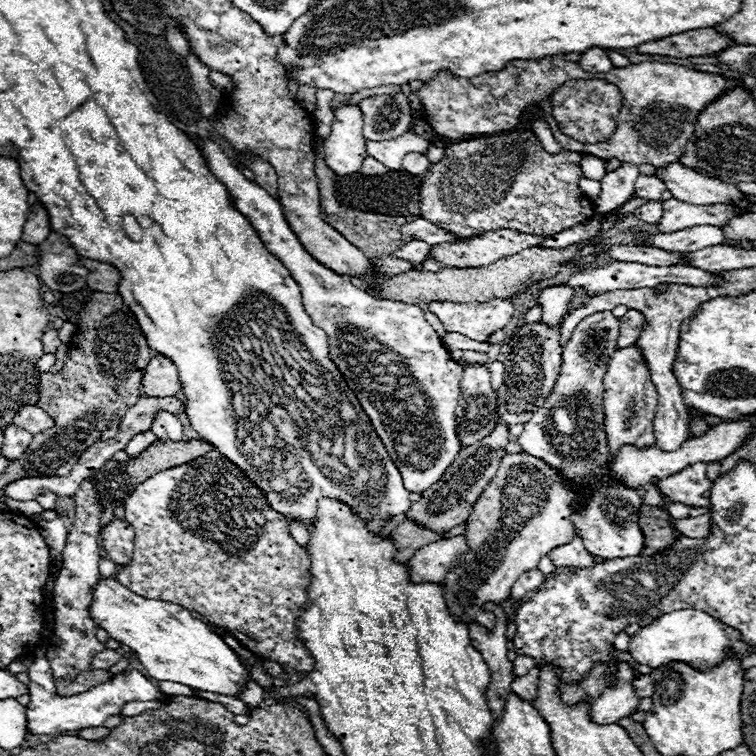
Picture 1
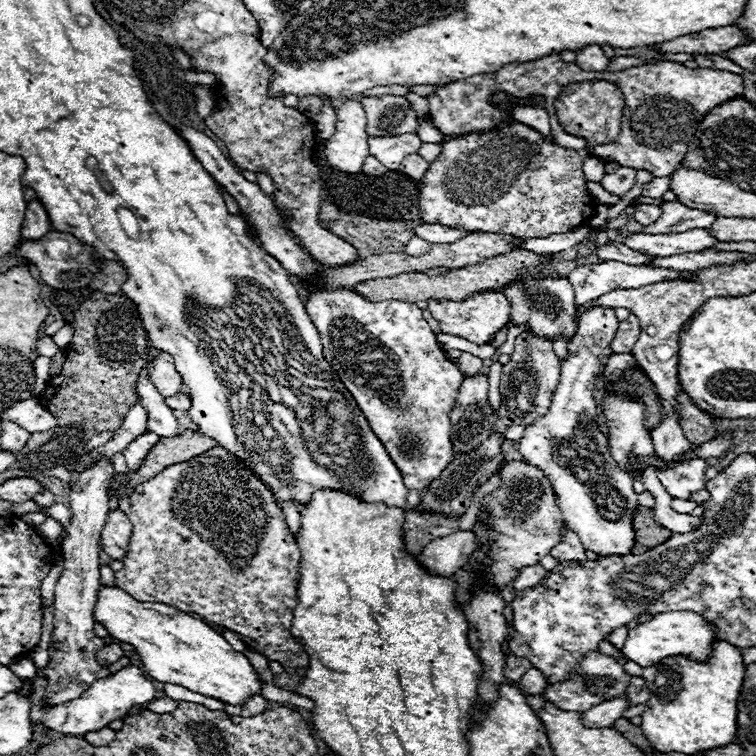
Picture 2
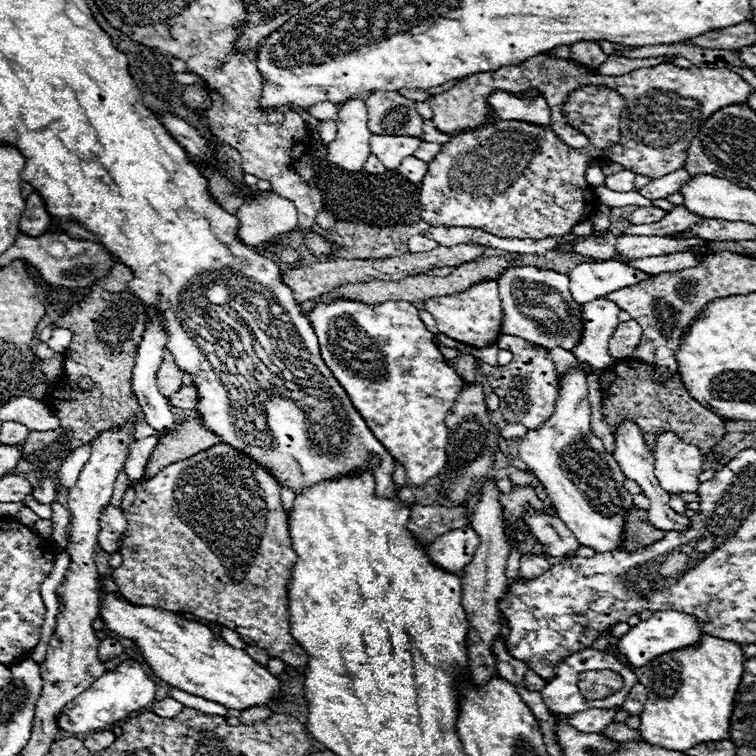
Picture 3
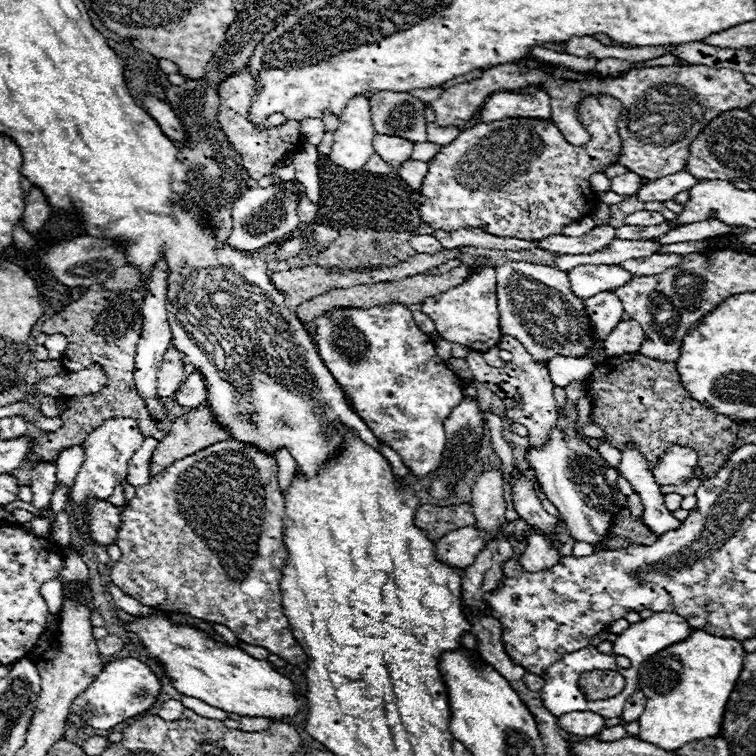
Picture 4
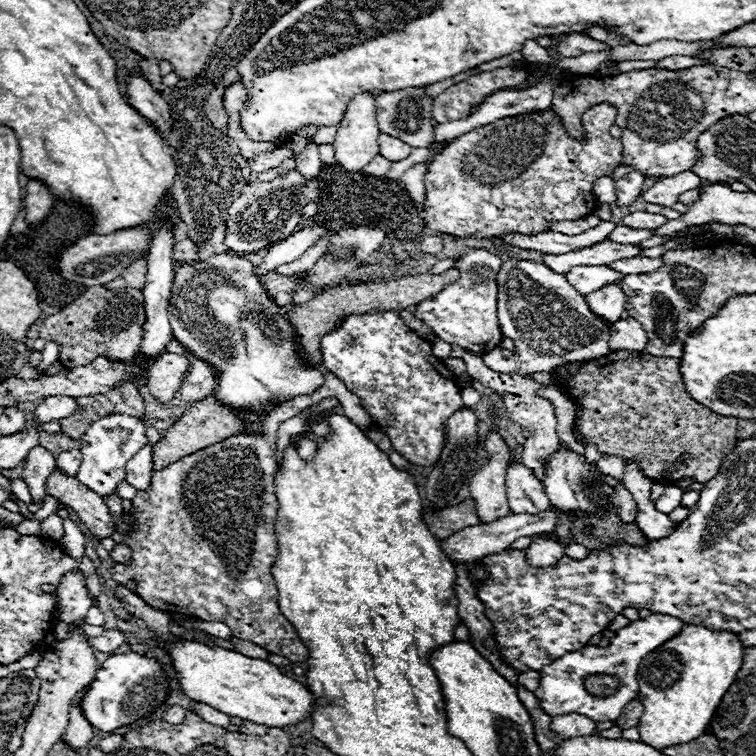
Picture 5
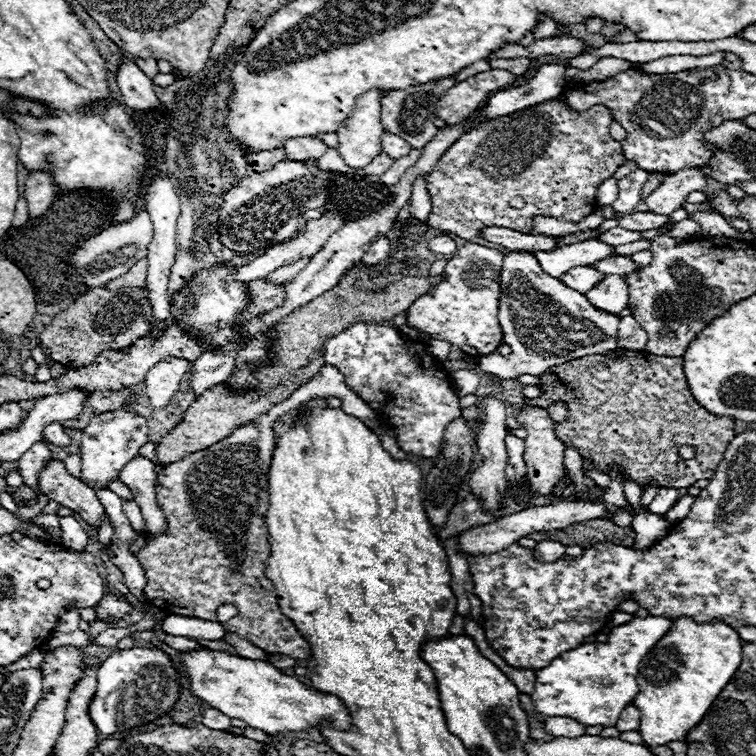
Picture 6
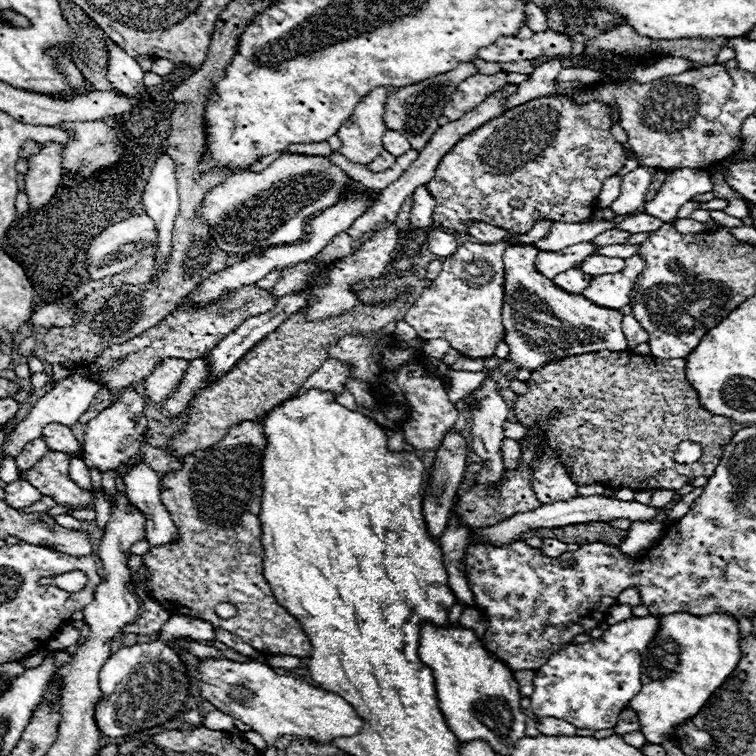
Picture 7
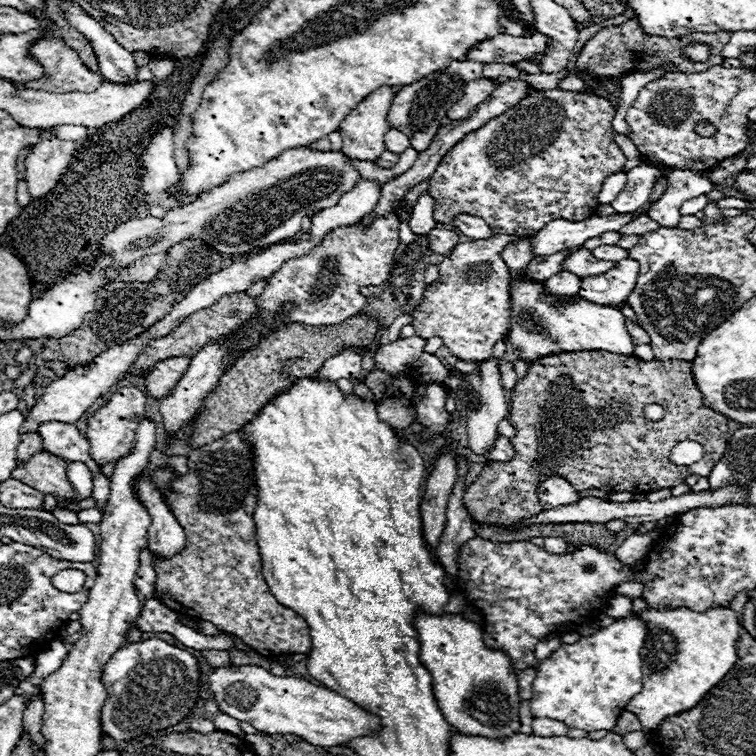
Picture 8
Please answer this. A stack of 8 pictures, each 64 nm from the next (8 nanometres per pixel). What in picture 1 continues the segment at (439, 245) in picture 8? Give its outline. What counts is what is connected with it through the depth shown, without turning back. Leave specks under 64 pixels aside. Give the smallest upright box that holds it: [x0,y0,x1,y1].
[394,240,430,264]

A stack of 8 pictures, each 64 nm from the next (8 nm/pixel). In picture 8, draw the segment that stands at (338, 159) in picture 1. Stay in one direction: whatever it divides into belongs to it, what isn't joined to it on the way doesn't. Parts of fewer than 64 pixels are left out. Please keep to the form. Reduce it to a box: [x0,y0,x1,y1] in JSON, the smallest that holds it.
[338,86,396,160]

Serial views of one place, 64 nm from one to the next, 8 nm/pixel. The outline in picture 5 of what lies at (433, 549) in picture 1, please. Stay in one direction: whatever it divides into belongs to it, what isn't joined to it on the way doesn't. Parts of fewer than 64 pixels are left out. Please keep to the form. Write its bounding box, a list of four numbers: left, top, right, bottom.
[442,510,558,564]

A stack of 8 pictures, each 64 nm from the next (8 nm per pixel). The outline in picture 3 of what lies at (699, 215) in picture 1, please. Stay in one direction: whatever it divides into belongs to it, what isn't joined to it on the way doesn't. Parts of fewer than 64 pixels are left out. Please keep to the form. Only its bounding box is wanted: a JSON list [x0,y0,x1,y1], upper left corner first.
[622,206,704,236]

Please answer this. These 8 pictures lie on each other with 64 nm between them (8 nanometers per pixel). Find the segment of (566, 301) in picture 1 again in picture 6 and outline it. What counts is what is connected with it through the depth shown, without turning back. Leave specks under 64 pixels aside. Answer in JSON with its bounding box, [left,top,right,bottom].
[450,252,620,398]

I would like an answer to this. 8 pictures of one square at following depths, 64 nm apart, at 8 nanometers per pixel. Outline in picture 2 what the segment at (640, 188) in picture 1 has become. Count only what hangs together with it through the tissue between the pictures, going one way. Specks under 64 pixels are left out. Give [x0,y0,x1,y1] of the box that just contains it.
[642,176,670,198]

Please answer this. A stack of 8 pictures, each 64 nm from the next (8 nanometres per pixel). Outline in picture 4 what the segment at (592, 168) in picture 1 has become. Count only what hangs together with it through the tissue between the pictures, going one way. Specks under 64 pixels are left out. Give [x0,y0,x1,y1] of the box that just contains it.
[590,174,610,194]

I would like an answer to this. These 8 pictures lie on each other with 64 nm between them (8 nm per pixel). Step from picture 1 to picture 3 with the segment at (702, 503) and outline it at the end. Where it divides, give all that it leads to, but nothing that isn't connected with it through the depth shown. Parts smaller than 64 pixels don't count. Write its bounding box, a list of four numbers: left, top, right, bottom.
[654,432,702,494]

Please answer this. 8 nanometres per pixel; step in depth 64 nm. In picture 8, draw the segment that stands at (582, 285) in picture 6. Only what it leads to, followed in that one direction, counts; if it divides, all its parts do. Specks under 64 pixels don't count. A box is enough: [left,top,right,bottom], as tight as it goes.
[544,272,580,296]

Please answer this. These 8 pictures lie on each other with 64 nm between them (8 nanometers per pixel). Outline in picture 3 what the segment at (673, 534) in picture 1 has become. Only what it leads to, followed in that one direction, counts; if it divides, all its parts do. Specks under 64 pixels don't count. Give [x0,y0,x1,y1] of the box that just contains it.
[622,510,666,550]

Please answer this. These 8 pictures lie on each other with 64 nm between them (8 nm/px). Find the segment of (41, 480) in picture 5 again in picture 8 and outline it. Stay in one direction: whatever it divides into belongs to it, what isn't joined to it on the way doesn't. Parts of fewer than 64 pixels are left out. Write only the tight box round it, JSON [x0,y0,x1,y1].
[18,432,43,462]

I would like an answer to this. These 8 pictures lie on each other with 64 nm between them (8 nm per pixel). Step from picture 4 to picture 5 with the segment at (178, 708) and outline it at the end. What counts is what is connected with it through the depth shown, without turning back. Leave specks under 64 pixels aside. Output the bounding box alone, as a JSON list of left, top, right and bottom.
[164,706,184,724]

